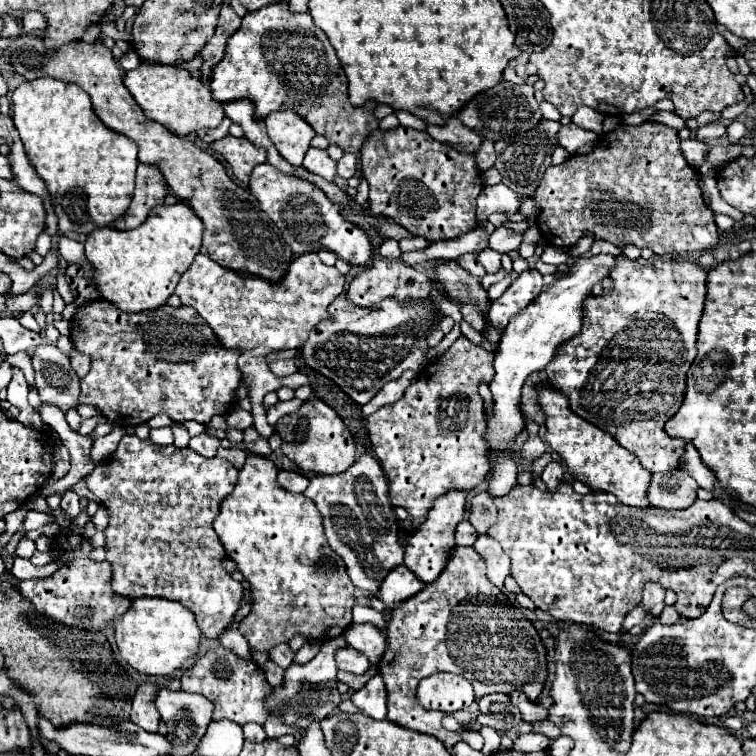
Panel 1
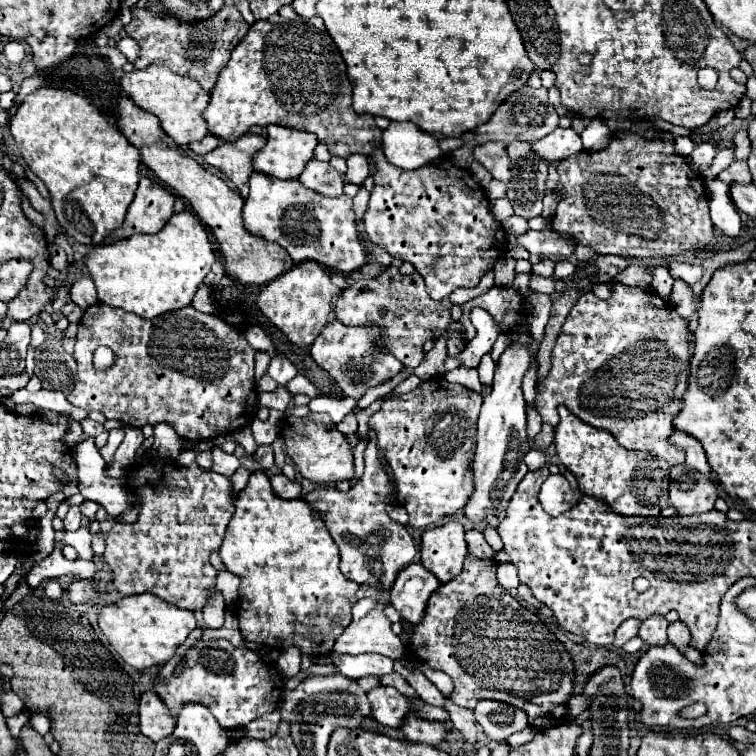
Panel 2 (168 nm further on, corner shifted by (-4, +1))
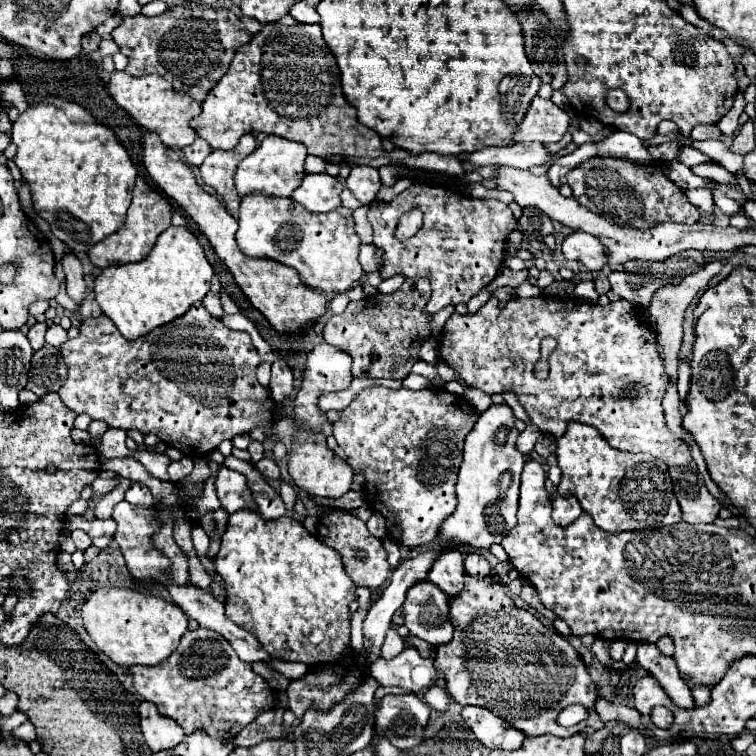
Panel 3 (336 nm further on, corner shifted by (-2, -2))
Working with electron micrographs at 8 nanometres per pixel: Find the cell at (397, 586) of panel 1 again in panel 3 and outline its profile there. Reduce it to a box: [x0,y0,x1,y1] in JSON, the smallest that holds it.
[402,581,454,647]

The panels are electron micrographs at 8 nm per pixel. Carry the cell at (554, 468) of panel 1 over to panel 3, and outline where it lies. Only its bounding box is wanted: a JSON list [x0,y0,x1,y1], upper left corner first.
[552,495,582,527]

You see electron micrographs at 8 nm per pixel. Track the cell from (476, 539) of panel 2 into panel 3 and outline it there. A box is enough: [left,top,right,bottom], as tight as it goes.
[466,553,492,577]

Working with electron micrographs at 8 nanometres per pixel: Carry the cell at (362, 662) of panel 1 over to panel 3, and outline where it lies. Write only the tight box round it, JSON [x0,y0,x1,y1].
[370,647,438,693]

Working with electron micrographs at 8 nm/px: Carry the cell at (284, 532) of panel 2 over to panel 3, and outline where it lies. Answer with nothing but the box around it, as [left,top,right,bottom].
[214,513,356,665]

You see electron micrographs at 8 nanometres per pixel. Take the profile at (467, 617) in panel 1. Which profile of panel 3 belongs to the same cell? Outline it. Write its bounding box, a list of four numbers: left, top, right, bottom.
[434,575,604,737]

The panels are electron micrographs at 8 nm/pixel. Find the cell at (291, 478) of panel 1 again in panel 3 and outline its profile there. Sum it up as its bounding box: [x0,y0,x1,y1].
[222,457,286,521]

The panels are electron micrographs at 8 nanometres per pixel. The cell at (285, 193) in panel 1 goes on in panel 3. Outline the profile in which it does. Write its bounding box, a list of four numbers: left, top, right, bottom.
[236,193,364,293]

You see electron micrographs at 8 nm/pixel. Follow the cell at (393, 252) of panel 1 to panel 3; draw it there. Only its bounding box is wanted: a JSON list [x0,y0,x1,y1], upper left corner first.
[360,245,382,273]

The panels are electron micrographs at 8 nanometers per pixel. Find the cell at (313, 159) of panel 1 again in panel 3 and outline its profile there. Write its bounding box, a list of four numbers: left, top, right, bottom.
[292,173,342,213]

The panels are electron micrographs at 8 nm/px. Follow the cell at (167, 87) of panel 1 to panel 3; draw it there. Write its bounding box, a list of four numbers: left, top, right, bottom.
[108,71,200,149]

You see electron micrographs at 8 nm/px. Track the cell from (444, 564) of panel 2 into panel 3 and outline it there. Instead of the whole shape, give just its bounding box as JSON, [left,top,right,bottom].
[428,549,464,597]

